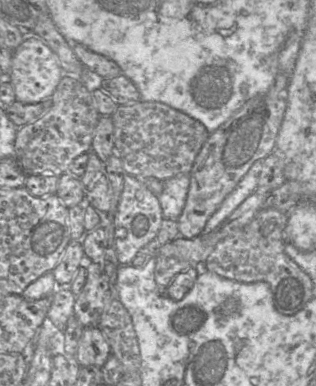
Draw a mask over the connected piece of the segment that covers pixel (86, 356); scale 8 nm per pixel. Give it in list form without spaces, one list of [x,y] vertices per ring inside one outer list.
[[[97,326],[84,327],[75,354],[80,366],[102,367],[111,355],[111,348]]]

